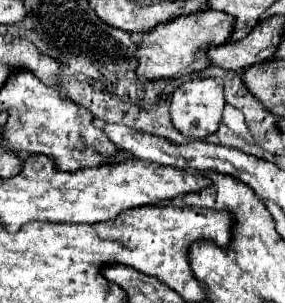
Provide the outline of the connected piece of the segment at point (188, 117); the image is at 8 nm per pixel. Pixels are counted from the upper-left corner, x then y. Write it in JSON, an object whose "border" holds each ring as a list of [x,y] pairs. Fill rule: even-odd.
{"border":[[[207,77],[207,79],[191,79],[185,81],[171,99],[171,121],[173,127],[183,133],[185,137],[207,137],[219,129],[221,113],[225,107],[223,99],[223,81],[219,77]]]}

